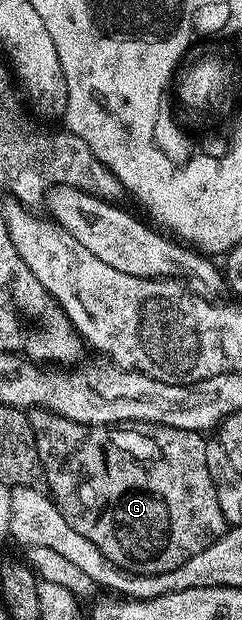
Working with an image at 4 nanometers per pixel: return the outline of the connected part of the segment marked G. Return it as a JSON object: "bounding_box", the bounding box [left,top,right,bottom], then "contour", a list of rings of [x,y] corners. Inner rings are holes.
{"bounding_box":[30,406,226,574],"contour":[[[36,406],[30,412],[43,483],[48,483],[47,491],[62,518],[86,542],[94,542],[111,564],[137,574],[169,572],[194,558],[194,554],[202,554],[224,535],[226,521],[206,466],[206,440],[201,433],[159,422],[108,422],[87,428],[67,420],[64,414],[48,411],[52,410]]]}

